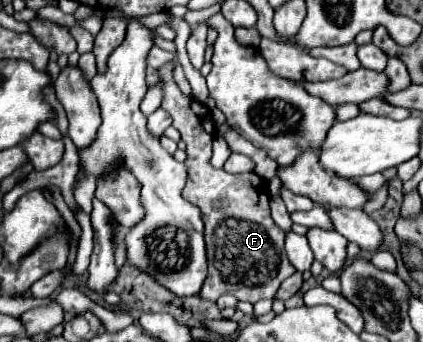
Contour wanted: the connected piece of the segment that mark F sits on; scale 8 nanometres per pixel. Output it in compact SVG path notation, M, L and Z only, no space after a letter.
M165 64L163 68L159 68L159 76L163 80L163 104L161 108L165 108L169 112L169 116L173 118L173 126L181 132L181 140L187 144L187 184L183 188L183 198L195 206L199 206L201 210L201 218L205 224L205 242L207 242L207 260L209 260L209 274L203 282L201 288L201 298L215 302L221 294L233 294L239 300L247 300L251 304L255 304L257 300L263 298L273 298L275 292L279 290L281 282L285 278L289 278L295 268L291 266L291 262L287 260L285 254L285 232L273 222L271 212L269 212L269 188L267 188L267 180L263 180L261 176L257 176L255 172L247 172L247 174L229 174L225 170L215 170L209 160L211 160L211 144L213 144L213 136L215 136L215 120L211 116L211 110L197 102L195 98L185 96L179 86L173 80L173 64Z

